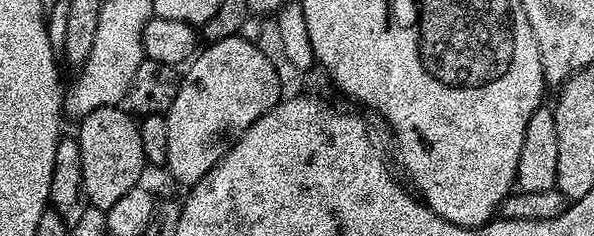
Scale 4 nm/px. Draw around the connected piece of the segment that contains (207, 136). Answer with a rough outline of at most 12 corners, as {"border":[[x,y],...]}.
{"border":[[238,34],[202,47],[165,116],[164,167],[184,186],[282,99]]}

